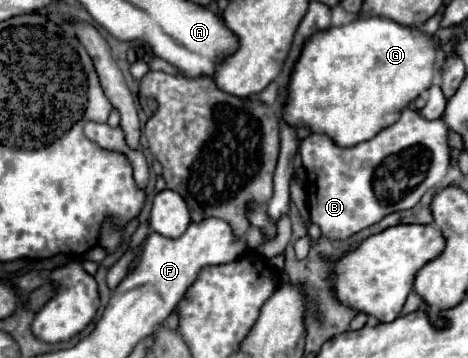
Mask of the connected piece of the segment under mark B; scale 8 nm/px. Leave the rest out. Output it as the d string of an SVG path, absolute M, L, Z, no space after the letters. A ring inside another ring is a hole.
M406 108L400 120L376 134L368 142L360 142L354 148L340 148L324 134L310 134L300 144L302 164L306 168L306 194L310 204L310 220L320 226L328 238L348 238L376 222L386 214L408 210L416 206L428 188L438 186L450 166L450 146L448 146L448 126L444 118L424 120L416 110Z

